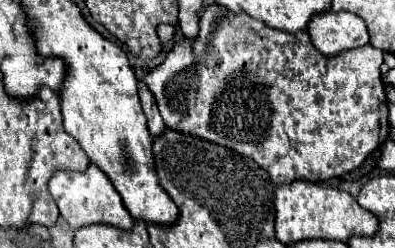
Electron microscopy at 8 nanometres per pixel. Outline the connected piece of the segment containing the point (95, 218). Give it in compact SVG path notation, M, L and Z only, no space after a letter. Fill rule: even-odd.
M93 164L85 172L75 170L57 170L49 180L49 192L59 206L61 216L69 222L73 230L83 228L87 224L111 224L121 230L129 230L133 226L133 216L127 212L119 192L111 186L109 178L95 168Z

